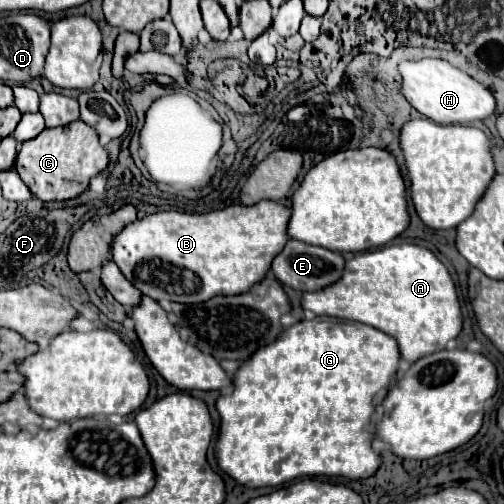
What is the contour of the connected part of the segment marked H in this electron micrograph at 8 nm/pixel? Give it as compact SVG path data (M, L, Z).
M422 59L404 61L400 65L402 73L402 93L404 97L428 119L450 125L450 123L474 123L496 113L496 97L490 87L470 77L466 71L454 67L444 59Z

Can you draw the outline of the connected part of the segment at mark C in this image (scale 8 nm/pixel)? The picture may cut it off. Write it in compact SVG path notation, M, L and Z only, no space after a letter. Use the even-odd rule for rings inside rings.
M74 121L62 129L44 129L36 139L22 143L16 171L34 197L42 201L68 201L88 189L88 183L108 167L108 151L98 143L98 133L84 121Z

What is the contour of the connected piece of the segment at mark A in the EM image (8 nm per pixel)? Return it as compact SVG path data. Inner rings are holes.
M414 243L358 253L346 261L340 281L326 289L304 293L302 307L314 315L330 315L372 325L396 337L402 359L408 361L418 361L446 349L448 341L456 339L462 331L460 297L448 267L430 249Z

